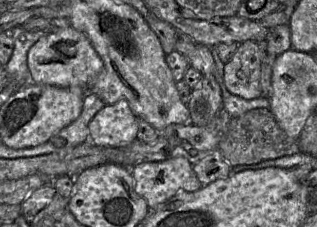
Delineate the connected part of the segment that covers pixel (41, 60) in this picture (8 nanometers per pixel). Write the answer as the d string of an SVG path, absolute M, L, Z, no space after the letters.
M53 27L31 46L27 54L29 80L32 83L62 88L83 87L89 92L103 69L103 60L88 37L73 27Z

